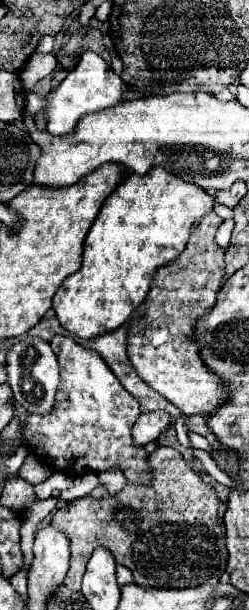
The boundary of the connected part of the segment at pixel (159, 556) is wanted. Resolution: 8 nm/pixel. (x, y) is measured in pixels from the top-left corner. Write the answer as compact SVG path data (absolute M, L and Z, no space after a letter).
M158 446L156 452L150 454L150 468L154 468L154 482L150 486L130 486L130 482L126 482L124 490L116 496L110 496L104 486L96 486L92 494L68 502L52 516L52 526L64 532L70 540L70 570L64 578L64 584L70 590L80 592L82 574L96 546L110 550L116 564L126 566L134 574L134 584L144 588L192 588L200 584L216 584L224 574L228 560L222 520L226 502L218 498L216 490L210 488L174 448Z

